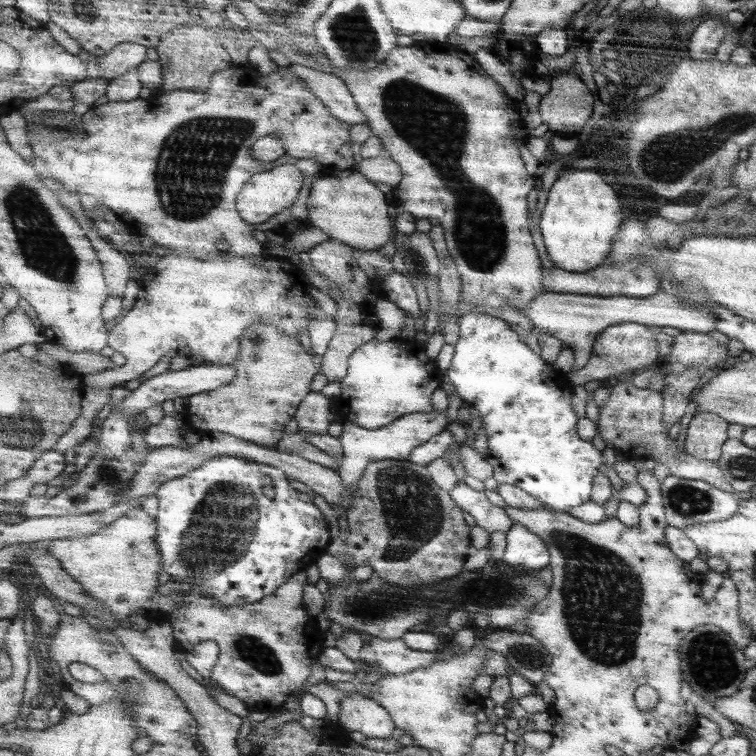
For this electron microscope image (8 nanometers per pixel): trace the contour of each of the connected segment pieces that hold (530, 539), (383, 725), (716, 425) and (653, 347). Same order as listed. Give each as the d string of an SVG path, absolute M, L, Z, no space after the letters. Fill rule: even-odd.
M513 524L513 528L507 532L507 538L509 546L505 550L503 562L509 564L513 570L543 572L553 562L549 546L529 528Z
M353 692L343 694L339 702L339 724L347 732L361 732L367 738L391 738L397 732L397 724L385 706L381 706L373 696Z
M695 412L685 432L683 450L693 458L717 462L721 458L723 444L729 440L727 426L729 422L717 414Z
M629 322L625 326L613 326L609 330L605 330L599 338L597 338L597 344L593 348L593 360L569 374L569 380L575 386L583 386L597 380L605 380L605 378L611 378L611 376L617 376L617 374L625 374L625 372L639 372L641 368L649 366L649 364L655 364L661 356L661 342L657 338L657 334L651 332L651 326L645 326L645 324L637 324L637 322Z

